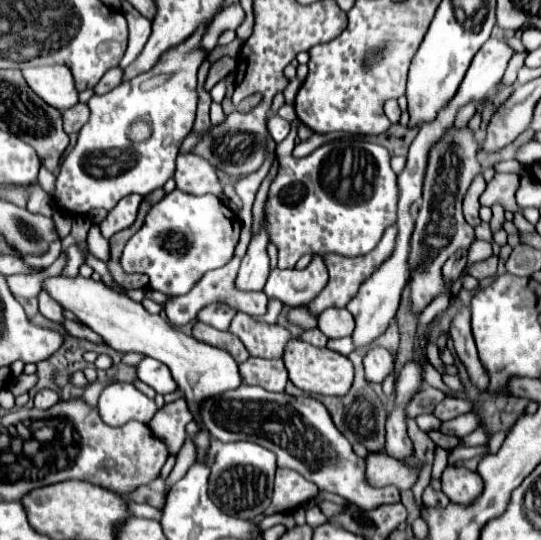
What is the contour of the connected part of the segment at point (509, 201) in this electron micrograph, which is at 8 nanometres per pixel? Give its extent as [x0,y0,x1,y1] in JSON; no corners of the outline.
[481,173,519,213]

